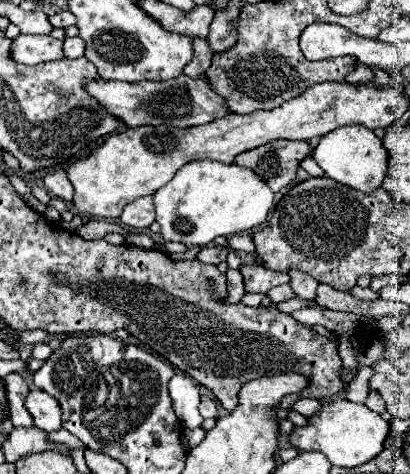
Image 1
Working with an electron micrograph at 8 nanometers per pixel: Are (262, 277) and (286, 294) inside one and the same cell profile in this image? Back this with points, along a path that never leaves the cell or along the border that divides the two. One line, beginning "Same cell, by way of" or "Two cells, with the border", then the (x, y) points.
Two cells, with the border (266, 295), (272, 288), (289, 283)

